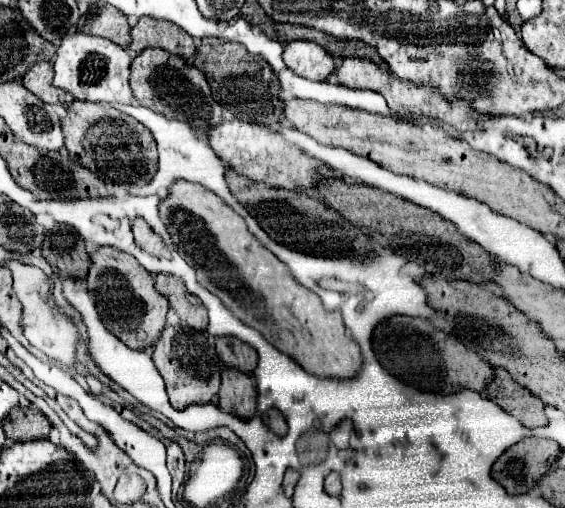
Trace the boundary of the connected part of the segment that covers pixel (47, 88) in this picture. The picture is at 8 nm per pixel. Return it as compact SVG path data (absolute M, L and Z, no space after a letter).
M37 62L23 76L23 86L47 104L67 104L67 92L53 86L53 62Z

